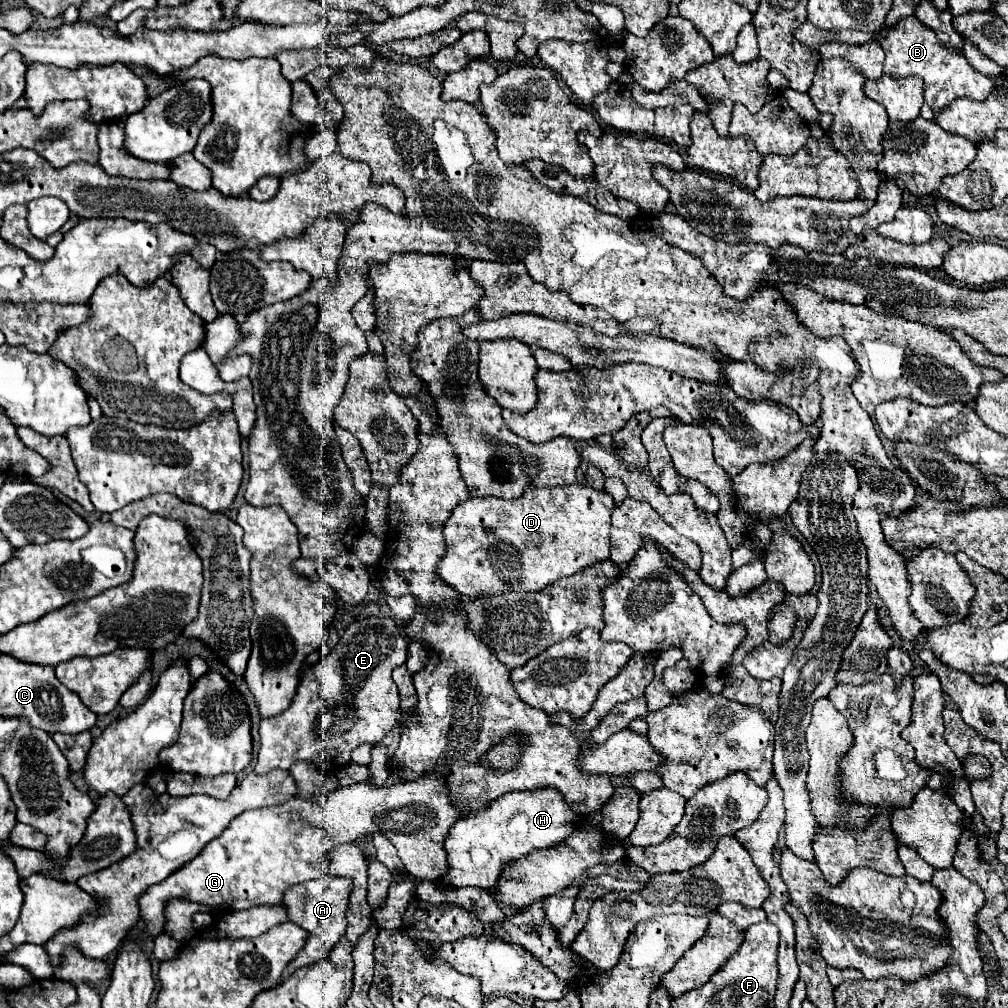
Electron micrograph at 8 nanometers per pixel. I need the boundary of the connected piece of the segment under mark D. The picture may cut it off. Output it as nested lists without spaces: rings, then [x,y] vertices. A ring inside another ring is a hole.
[[[580,482],[560,488],[530,486],[518,500],[510,502],[494,496],[468,498],[454,508],[444,524],[446,554],[444,560],[440,560],[438,572],[460,594],[470,596],[472,600],[508,592],[540,592],[554,580],[572,576],[580,572],[580,568],[608,558],[612,510],[614,500],[608,492],[588,488]]]

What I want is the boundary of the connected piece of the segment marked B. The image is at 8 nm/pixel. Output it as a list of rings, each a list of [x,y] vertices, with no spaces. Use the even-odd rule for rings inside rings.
[[[915,16],[900,20],[894,28],[880,34],[880,40],[876,42],[880,42],[882,50],[886,52],[884,72],[892,76],[908,76],[908,74],[920,76],[924,80],[924,98],[934,112],[938,112],[940,108],[948,106],[948,102],[958,98],[970,98],[980,102],[994,88],[994,80],[976,72],[962,56],[962,52],[958,52],[952,46],[940,44],[934,31]]]

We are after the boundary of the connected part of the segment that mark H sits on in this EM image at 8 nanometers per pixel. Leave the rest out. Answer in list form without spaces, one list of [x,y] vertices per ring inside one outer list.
[[[536,788],[524,792],[508,792],[492,800],[484,812],[472,812],[470,816],[460,818],[444,840],[448,854],[448,872],[440,882],[454,888],[460,886],[478,886],[492,890],[504,868],[504,864],[526,856],[532,850],[550,848],[552,844],[562,842],[578,826],[578,816],[570,810],[564,796],[556,788]]]

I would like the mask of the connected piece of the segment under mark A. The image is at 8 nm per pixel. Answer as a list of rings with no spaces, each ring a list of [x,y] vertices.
[[[322,876],[318,880],[298,884],[296,888],[290,888],[284,894],[284,906],[286,906],[286,914],[288,914],[290,922],[304,928],[308,932],[308,940],[306,940],[304,948],[298,952],[298,956],[284,968],[280,982],[284,982],[294,970],[324,960],[324,956],[328,956],[330,950],[340,942],[340,938],[346,932],[348,894],[350,894],[350,880],[330,878],[330,876]]]

